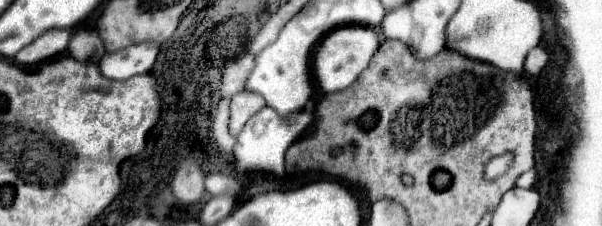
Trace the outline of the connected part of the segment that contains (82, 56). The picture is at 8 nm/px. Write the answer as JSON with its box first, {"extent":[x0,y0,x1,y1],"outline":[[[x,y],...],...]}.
{"extent":[68,30,104,62],"outline":[[[76,30],[70,40],[68,52],[78,62],[96,62],[102,58],[104,46],[96,30]]]}

